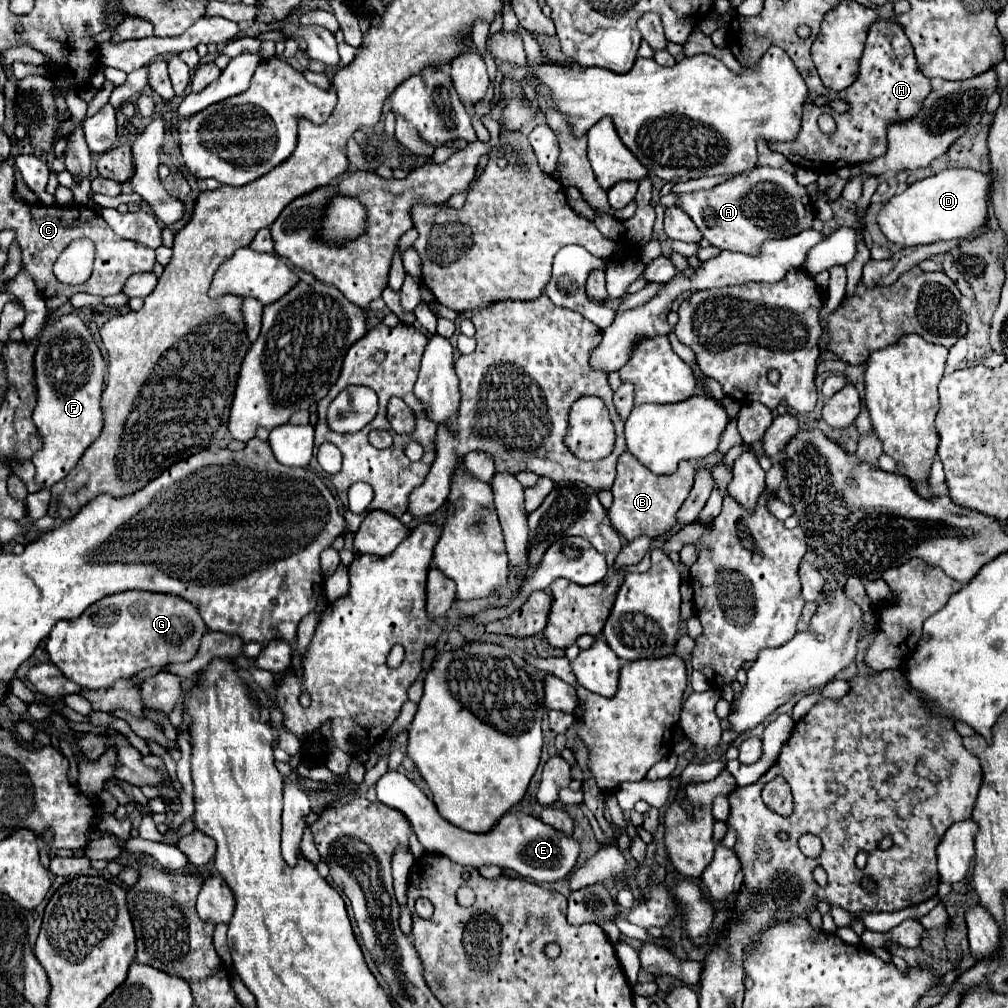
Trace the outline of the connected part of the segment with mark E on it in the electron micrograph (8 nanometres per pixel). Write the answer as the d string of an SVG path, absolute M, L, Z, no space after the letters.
M386 772L384 776L380 776L380 780L376 782L376 796L382 804L400 810L410 820L414 834L428 852L442 854L462 866L500 866L514 870L520 876L534 878L536 882L556 882L568 876L580 852L580 846L572 836L558 834L538 818L522 812L504 814L486 834L472 834L460 830L454 824L446 822L438 814L434 802L428 800L426 794L402 772Z

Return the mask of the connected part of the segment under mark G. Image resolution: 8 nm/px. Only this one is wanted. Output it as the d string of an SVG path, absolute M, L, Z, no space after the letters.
M132 590L94 602L76 620L56 622L46 640L46 650L72 682L96 690L112 686L120 678L130 678L144 668L192 660L204 632L206 624L190 602L170 594Z

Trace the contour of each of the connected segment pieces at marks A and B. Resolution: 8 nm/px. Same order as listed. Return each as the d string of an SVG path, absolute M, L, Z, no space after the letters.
M770 166L738 174L712 190L680 194L678 206L688 212L712 246L752 256L760 252L764 240L794 236L812 228L814 220L814 204L806 188L796 182L794 174Z
M624 452L618 458L616 480L612 486L614 502L608 510L614 530L628 542L634 540L636 536L658 538L666 534L676 524L676 512L686 500L692 482L694 482L694 466L688 460L682 460L674 474L656 476L646 466L642 466L630 452Z

